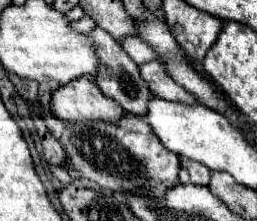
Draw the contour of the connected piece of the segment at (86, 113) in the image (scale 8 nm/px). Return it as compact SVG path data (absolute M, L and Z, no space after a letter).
M75 78L69 84L51 92L51 110L63 120L105 120L115 122L125 110L101 94L89 78Z

